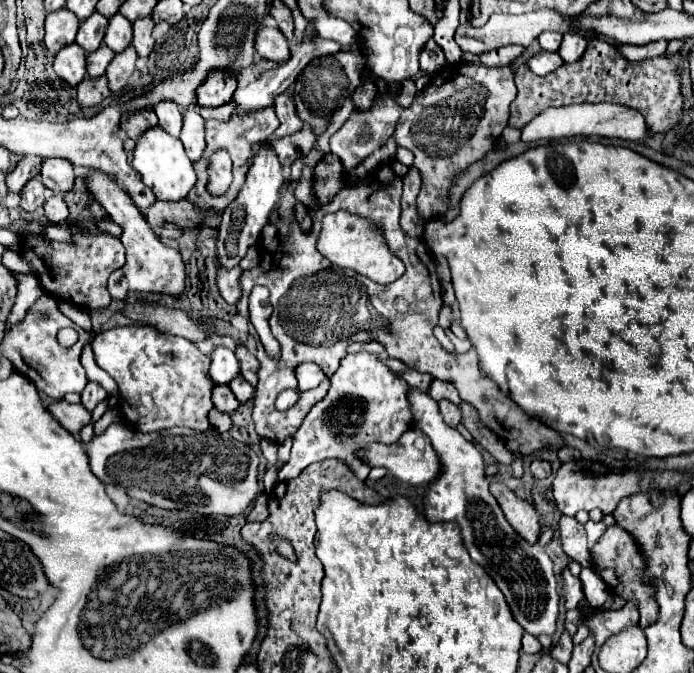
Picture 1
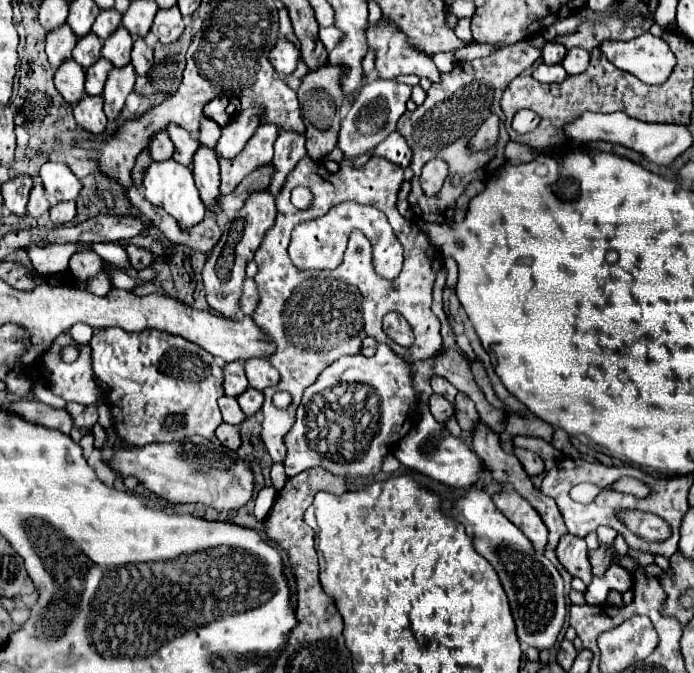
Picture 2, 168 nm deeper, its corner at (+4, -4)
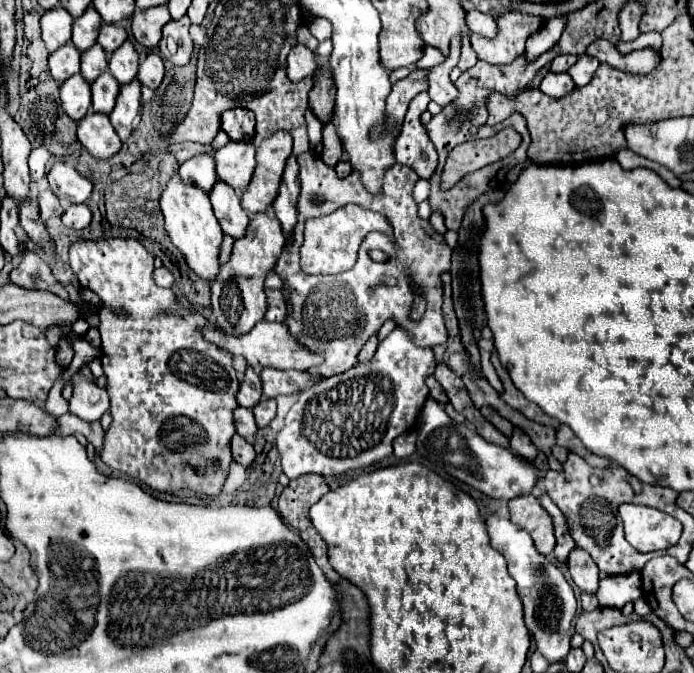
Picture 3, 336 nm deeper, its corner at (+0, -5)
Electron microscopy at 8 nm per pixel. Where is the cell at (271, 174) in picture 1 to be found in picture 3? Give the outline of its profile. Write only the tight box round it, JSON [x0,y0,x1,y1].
[211,213,285,337]

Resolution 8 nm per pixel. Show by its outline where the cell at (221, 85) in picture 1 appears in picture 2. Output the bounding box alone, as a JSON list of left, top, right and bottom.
[205,96,239,126]

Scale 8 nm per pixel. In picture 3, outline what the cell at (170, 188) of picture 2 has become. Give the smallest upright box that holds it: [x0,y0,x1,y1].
[161,175,223,283]

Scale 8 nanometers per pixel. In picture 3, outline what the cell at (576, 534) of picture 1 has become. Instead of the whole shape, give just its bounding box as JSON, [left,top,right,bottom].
[567,547,599,595]

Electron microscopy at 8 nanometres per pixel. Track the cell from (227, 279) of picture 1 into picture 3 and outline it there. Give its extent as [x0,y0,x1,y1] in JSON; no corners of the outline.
[265,289,287,321]

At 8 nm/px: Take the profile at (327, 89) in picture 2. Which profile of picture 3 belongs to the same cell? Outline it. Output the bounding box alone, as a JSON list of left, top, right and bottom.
[321,123,343,167]

